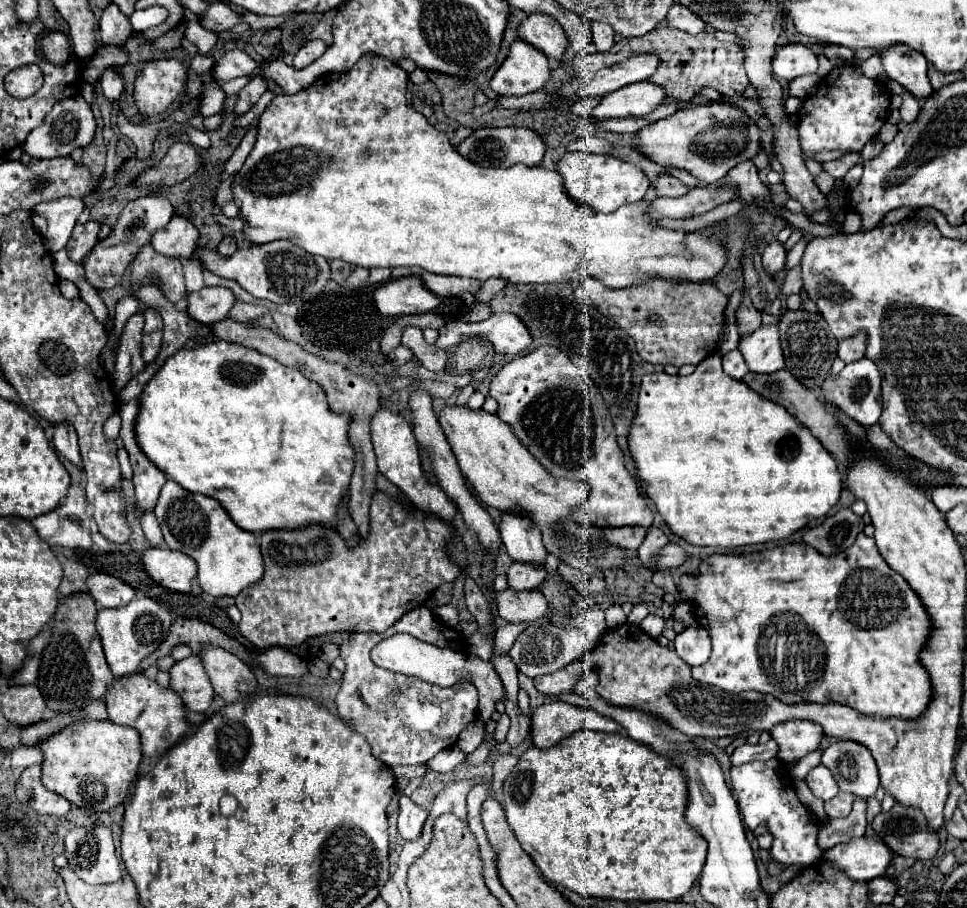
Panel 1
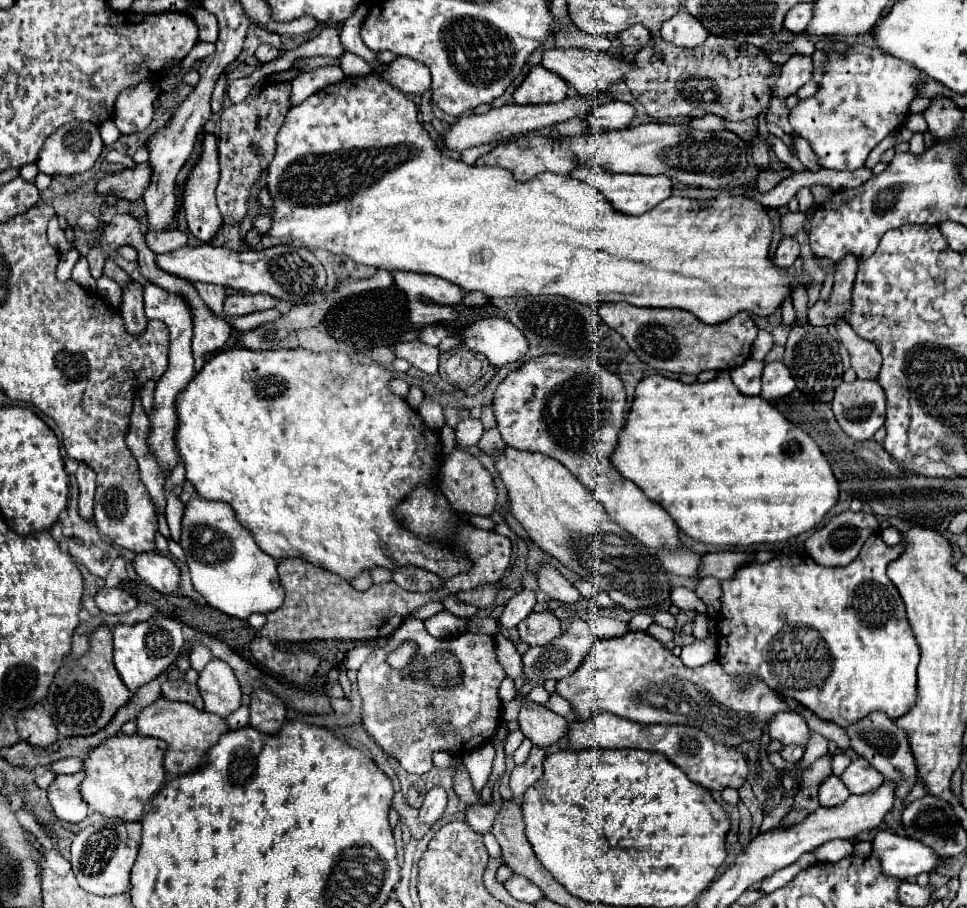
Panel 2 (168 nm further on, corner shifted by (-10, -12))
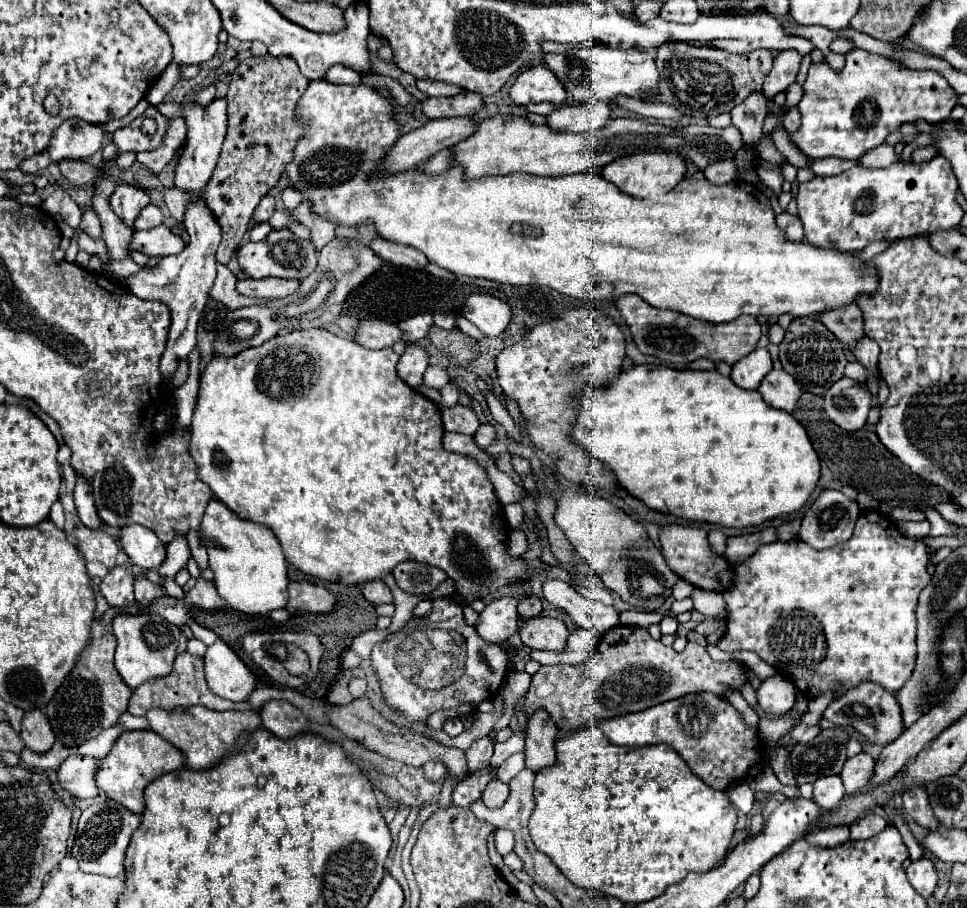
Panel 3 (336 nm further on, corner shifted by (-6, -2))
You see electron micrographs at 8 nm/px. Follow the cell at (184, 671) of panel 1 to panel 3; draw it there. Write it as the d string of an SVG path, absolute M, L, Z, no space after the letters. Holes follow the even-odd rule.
M217 639L203 657L205 661L205 681L209 689L227 701L245 701L255 689L255 677L245 667L245 663Z

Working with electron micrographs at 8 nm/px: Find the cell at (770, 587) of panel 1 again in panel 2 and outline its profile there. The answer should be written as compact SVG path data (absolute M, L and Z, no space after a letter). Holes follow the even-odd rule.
M873 533L867 539L867 543L863 545L857 559L851 561L847 567L821 567L807 555L779 557L779 559L771 559L767 563L753 563L753 565L741 567L737 571L735 579L723 581L723 607L721 607L721 615L719 615L719 621L717 621L717 627L719 627L719 631L717 631L717 641L719 641L717 661L721 663L721 667L729 675L735 675L735 677L743 679L745 675L753 673L759 679L763 679L779 695L787 695L787 697L797 699L801 705L805 705L809 711L813 711L821 719L833 721L833 723L837 723L841 727L849 727L851 723L857 723L859 719L863 719L871 711L883 711L891 719L897 719L897 717L905 715L909 711L909 707L915 703L919 645L915 643L915 635L913 635L913 629L911 629L911 625L907 621L903 601L901 601L895 585L887 577L887 565L891 561L899 559L901 555L903 555L903 543L897 543L897 545L891 547L881 539L879 533Z

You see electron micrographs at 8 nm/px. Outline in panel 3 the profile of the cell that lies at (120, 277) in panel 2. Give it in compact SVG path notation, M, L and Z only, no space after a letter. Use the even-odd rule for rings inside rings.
M85 211L81 217L81 229L91 235L91 239L101 239L101 223L93 211Z

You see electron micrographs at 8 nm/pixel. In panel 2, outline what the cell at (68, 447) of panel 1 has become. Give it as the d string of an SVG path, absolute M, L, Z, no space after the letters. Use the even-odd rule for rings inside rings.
M79 463L75 477L79 483L79 515L85 521L91 521L93 519L93 495L95 495L95 473L85 463Z

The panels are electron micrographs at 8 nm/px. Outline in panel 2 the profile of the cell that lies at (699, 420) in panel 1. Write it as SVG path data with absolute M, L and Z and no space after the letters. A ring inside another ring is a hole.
M721 371L717 379L707 383L693 383L685 385L678 379L667 379L663 375L649 375L647 379L639 381L639 387L635 389L635 399L631 405L631 411L627 415L625 427L619 431L619 441L611 453L613 467L627 479L631 479L651 501L659 503L675 521L677 525L695 541L703 541L707 545L717 547L735 547L735 545L753 545L753 543L777 543L791 537L797 537L799 533L805 533L819 525L825 517L825 513L837 503L839 497L839 485L837 479L831 473L831 467L821 453L821 449L815 445L815 441L797 425L789 423L771 403L767 403L763 397L745 397L737 391L737 387L731 383L729 373Z

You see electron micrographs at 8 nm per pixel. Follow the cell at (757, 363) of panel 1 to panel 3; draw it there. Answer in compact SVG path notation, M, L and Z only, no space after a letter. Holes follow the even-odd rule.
M773 369L761 381L759 393L763 395L763 399L771 407L791 413L793 407L795 407L795 401L801 395L801 389L799 389L799 385L795 383L795 379L789 373L785 373L783 369Z

